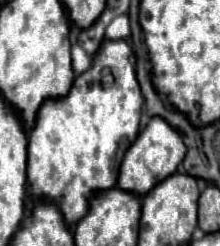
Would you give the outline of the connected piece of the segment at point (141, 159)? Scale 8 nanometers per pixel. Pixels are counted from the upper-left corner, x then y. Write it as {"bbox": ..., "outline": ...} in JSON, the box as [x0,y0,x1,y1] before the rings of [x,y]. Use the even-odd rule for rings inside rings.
{"bbox":[118,116,186,194],"outline":[[[158,116],[148,122],[148,128],[138,134],[134,144],[128,148],[122,166],[120,166],[120,178],[118,178],[118,188],[132,192],[132,194],[148,194],[160,180],[166,180],[172,172],[176,172],[178,164],[184,160],[186,146],[182,142],[182,136],[170,128],[164,120]]]}

